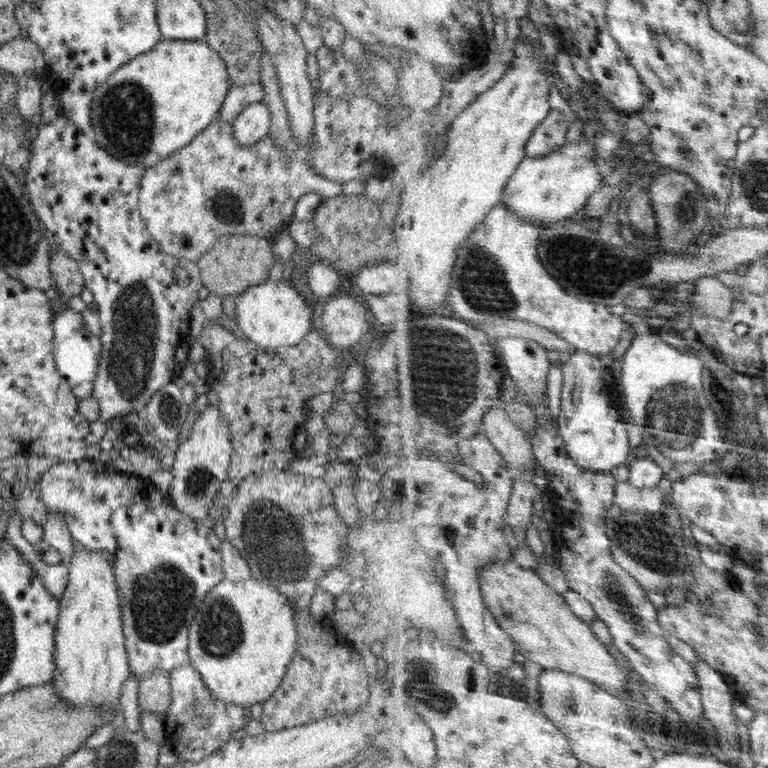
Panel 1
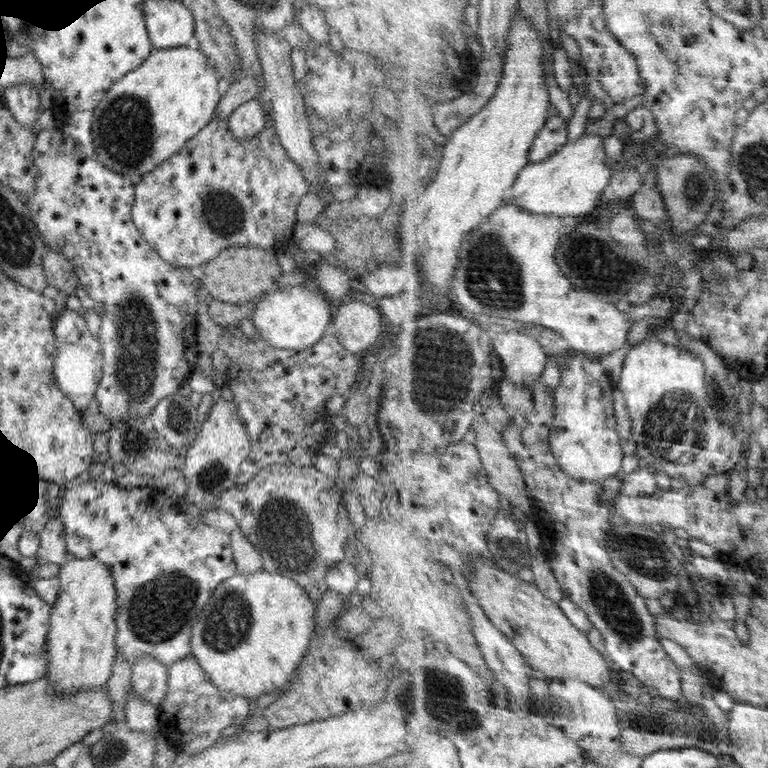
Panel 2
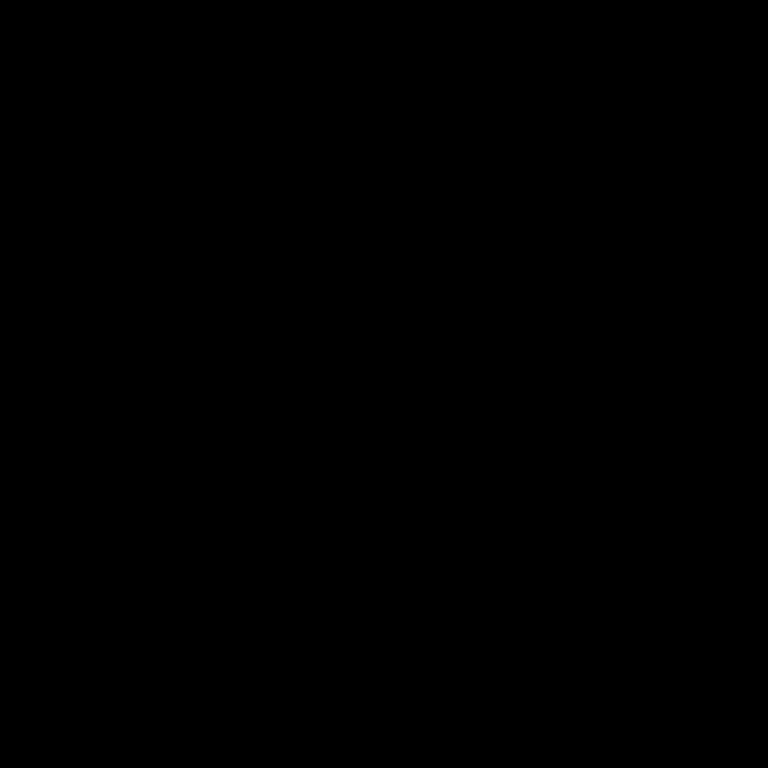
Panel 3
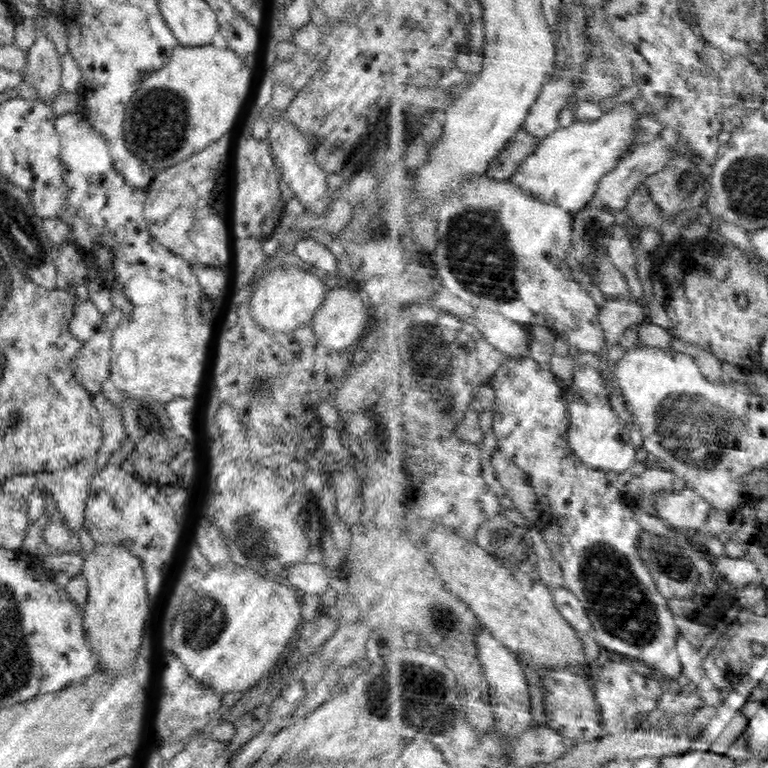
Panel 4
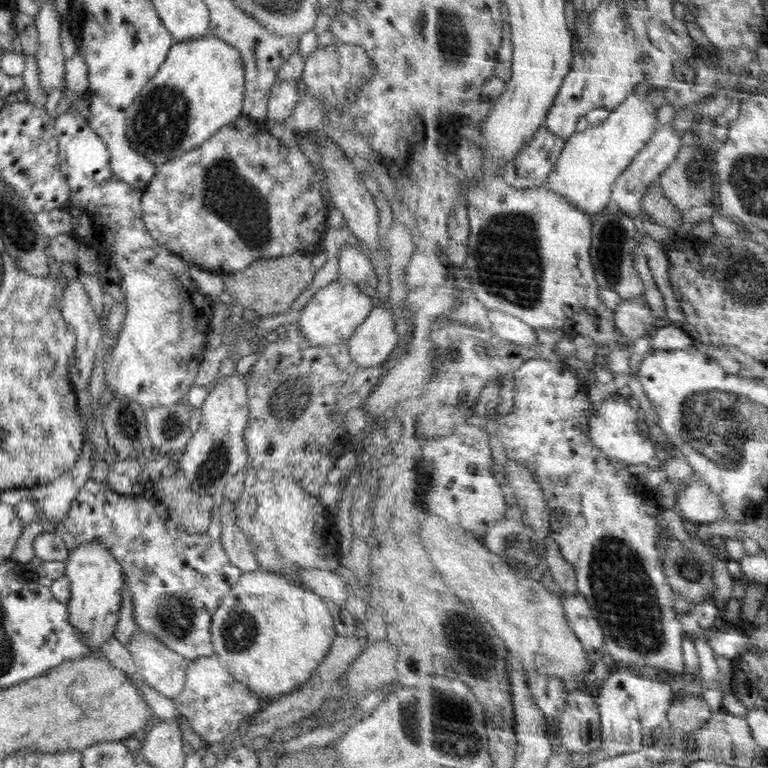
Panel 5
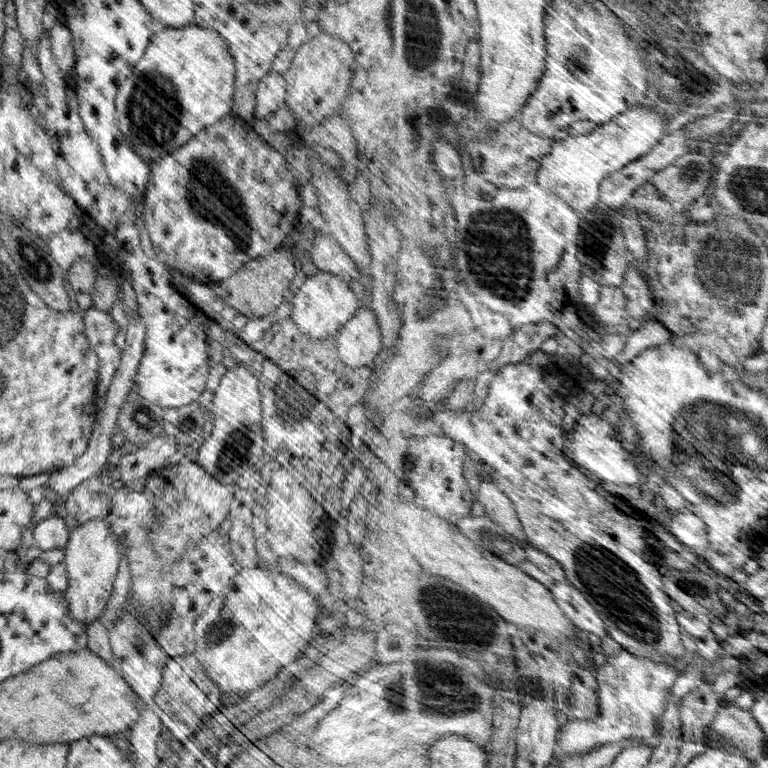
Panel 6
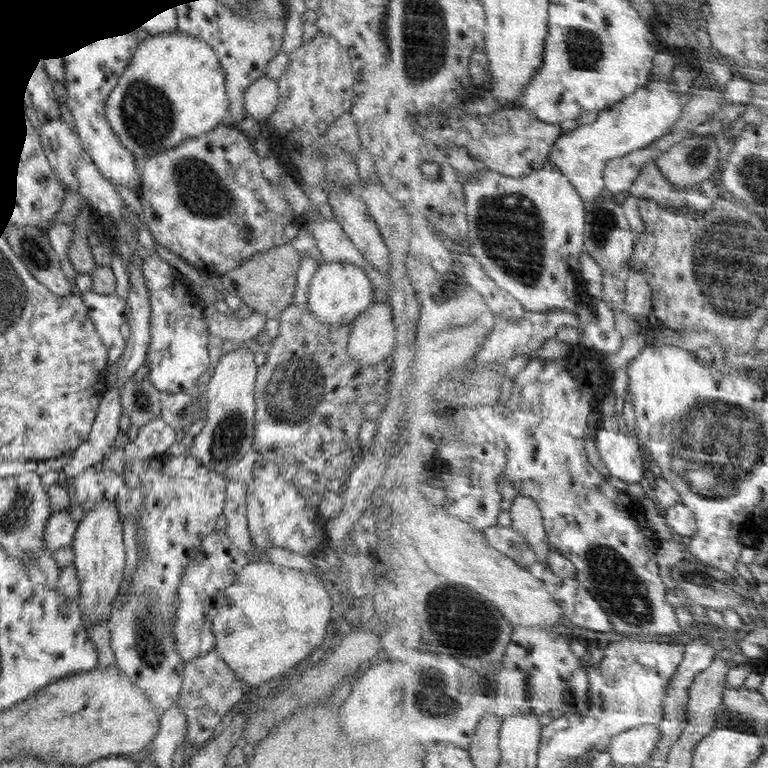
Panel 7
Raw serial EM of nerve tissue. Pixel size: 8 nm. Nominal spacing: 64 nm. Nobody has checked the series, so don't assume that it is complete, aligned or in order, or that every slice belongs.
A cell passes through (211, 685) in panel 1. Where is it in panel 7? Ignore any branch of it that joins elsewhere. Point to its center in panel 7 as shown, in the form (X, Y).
(274, 617)

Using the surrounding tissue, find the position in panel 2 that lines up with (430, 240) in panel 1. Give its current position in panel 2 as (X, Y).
(435, 245)

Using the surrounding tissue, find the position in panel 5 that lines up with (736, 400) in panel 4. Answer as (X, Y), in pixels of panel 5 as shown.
(757, 396)

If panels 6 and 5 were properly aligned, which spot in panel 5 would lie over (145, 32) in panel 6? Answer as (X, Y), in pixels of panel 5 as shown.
(163, 46)

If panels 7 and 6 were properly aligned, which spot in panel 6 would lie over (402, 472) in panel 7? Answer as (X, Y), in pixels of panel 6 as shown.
(385, 468)

